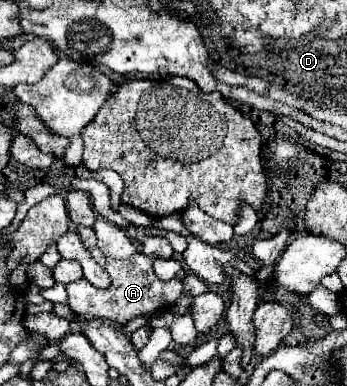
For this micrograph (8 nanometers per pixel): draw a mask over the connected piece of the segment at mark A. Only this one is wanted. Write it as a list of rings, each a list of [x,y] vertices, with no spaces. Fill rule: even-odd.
[[[77,227],[77,235],[81,237],[83,245],[91,251],[93,259],[111,275],[111,287],[109,289],[97,289],[89,285],[85,279],[79,279],[75,283],[67,285],[67,303],[69,307],[83,317],[99,317],[99,319],[109,319],[119,325],[129,323],[135,317],[141,315],[155,315],[161,311],[167,311],[175,299],[181,295],[181,289],[177,289],[175,281],[159,281],[153,273],[153,261],[143,253],[131,255],[131,259],[105,259],[101,251],[95,245],[95,231],[91,227]]]

